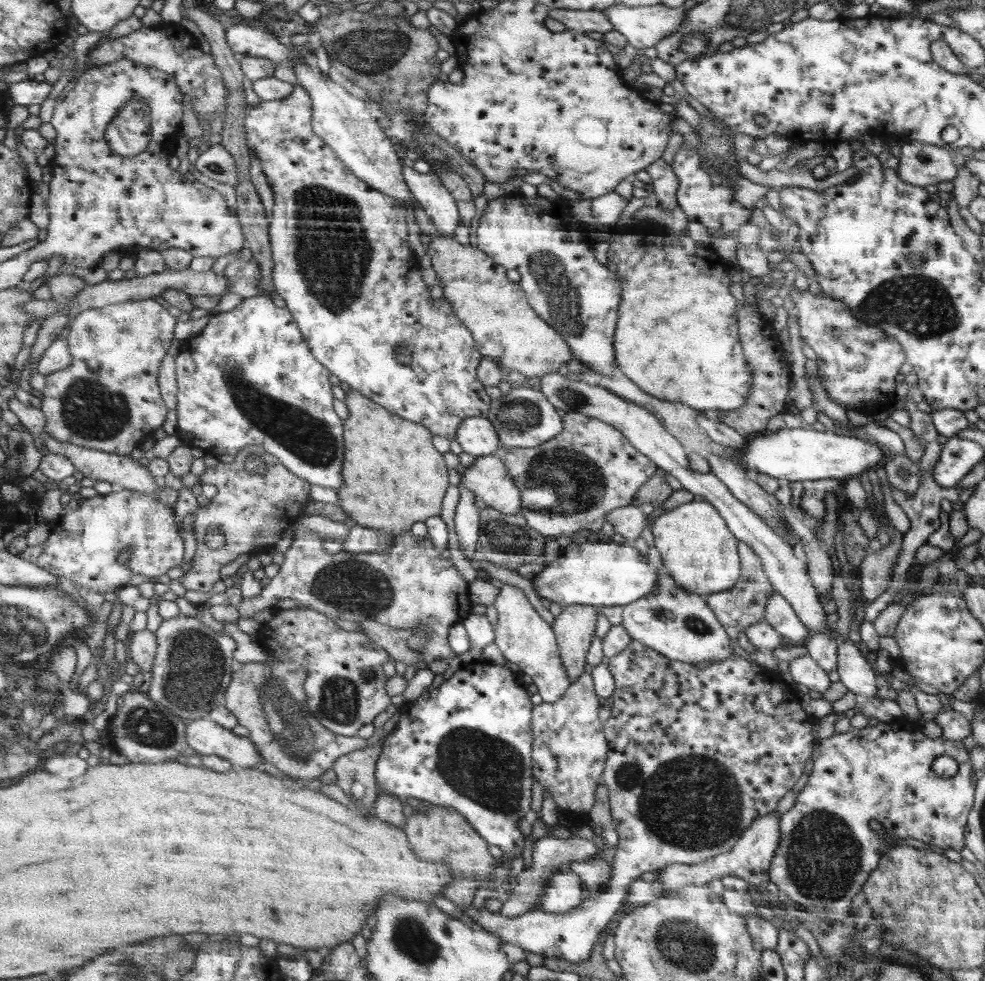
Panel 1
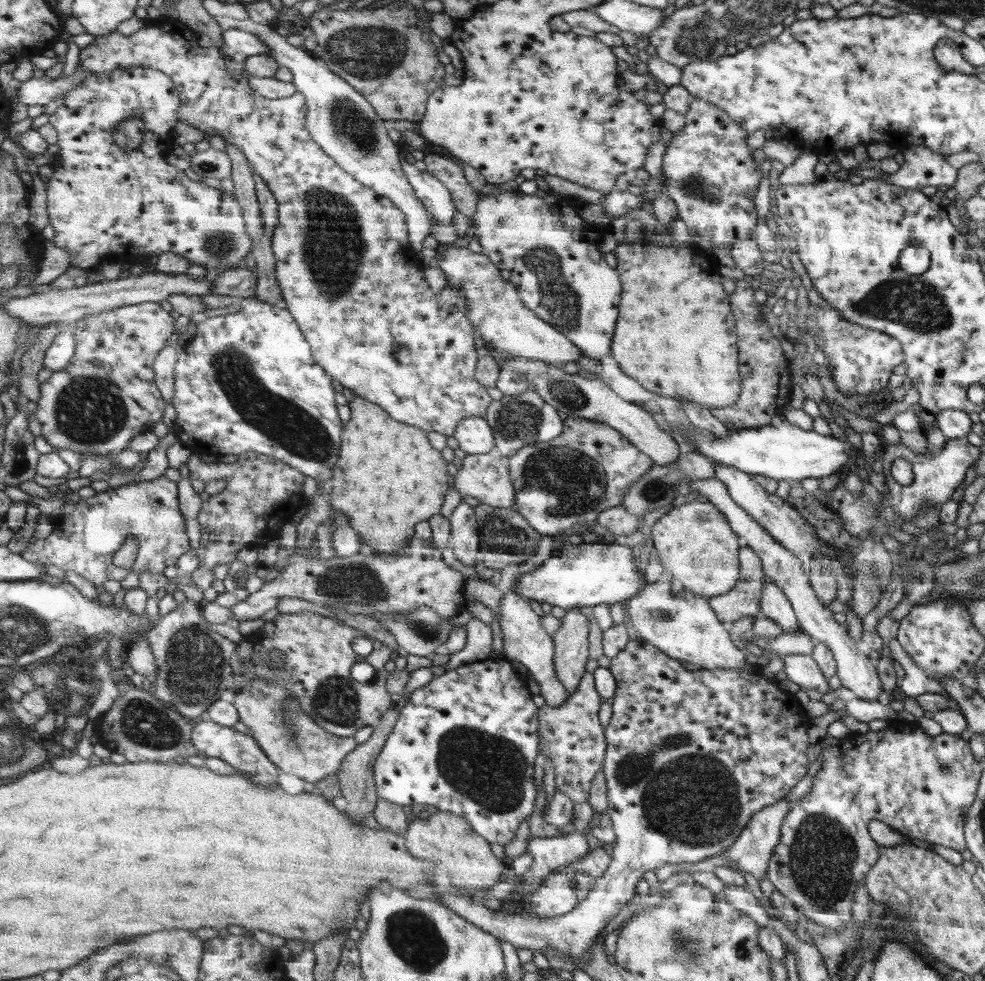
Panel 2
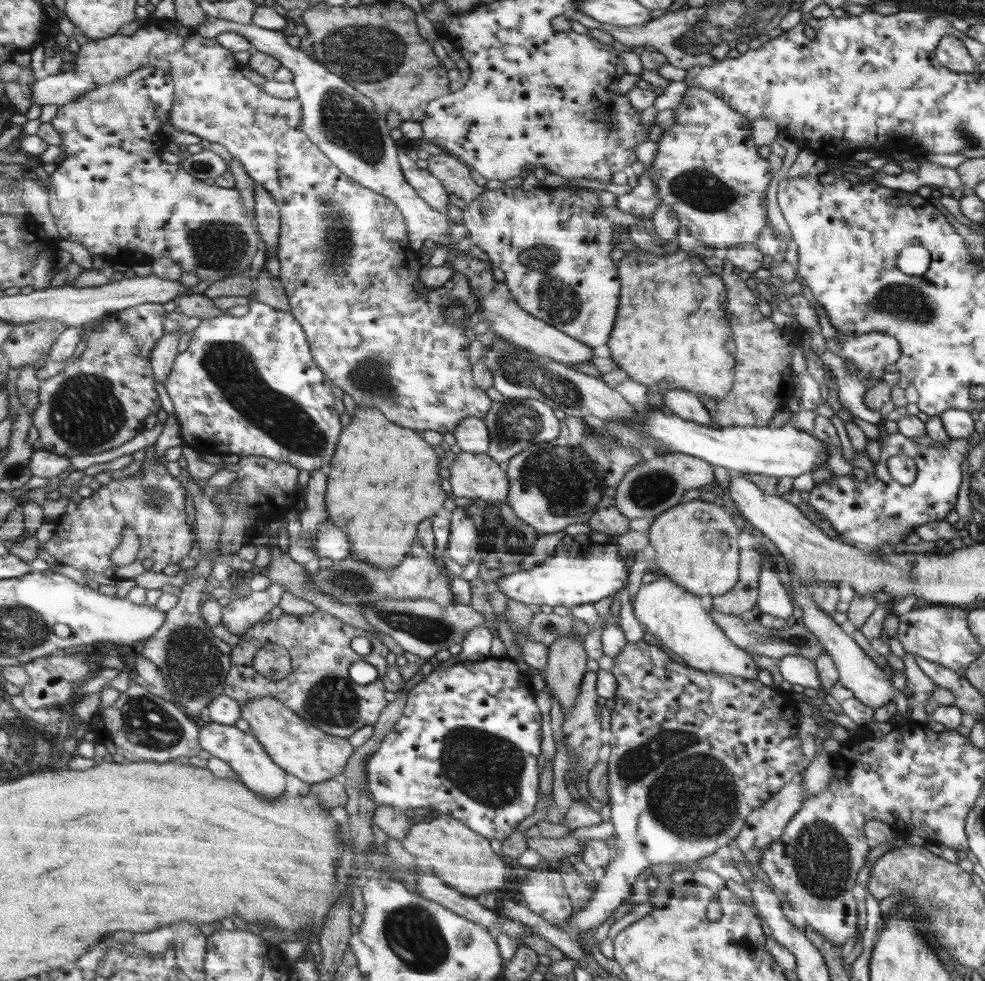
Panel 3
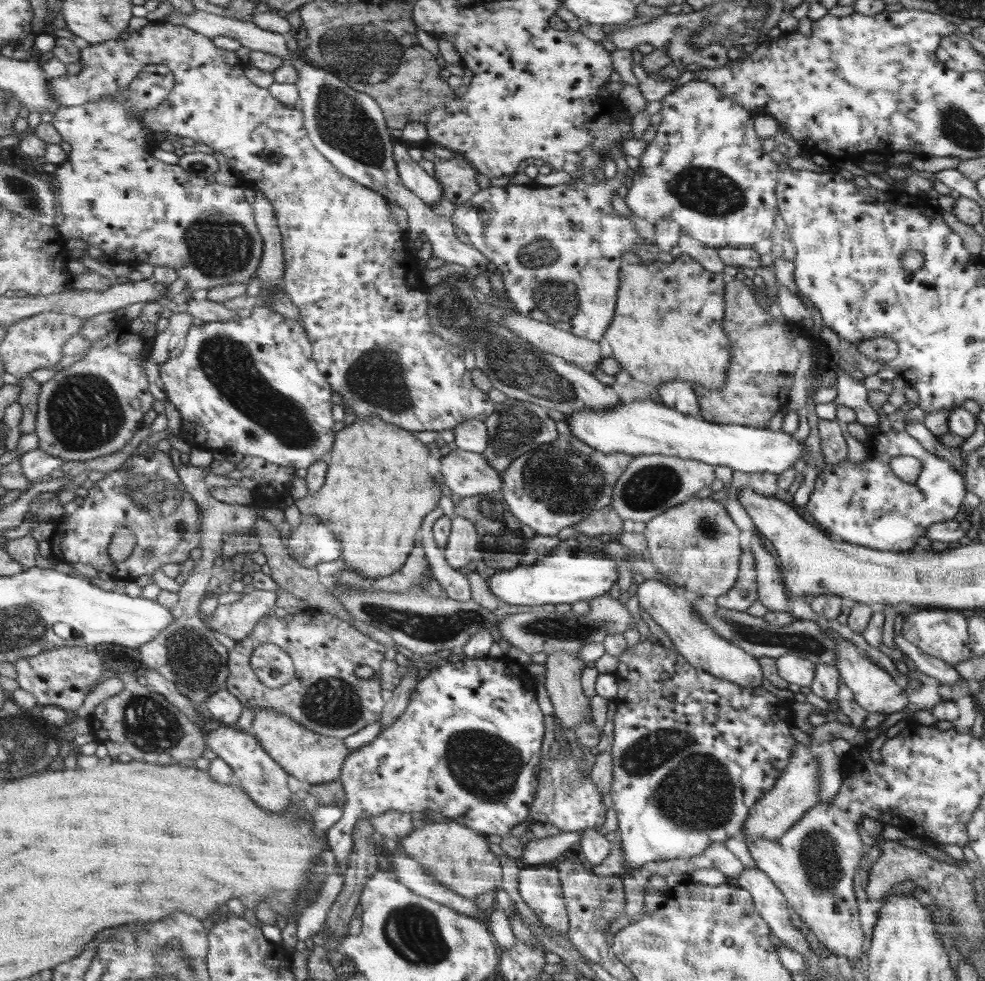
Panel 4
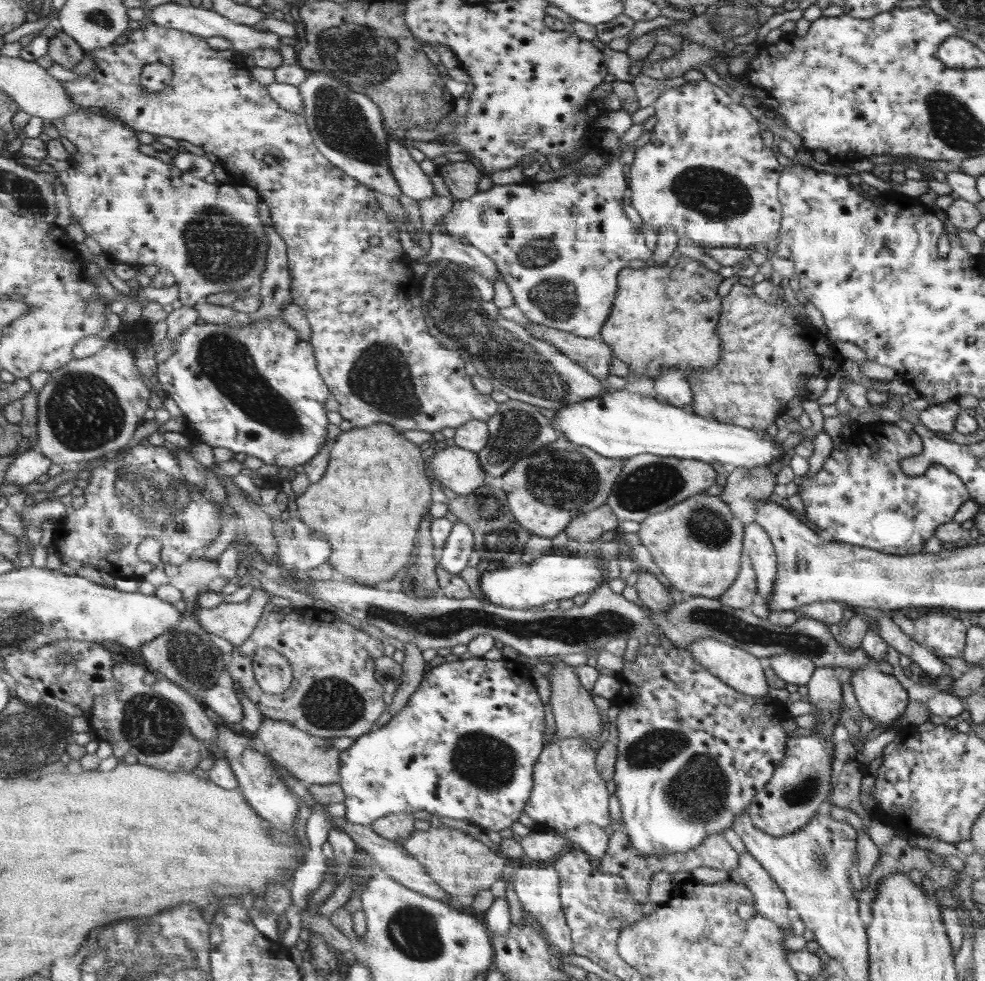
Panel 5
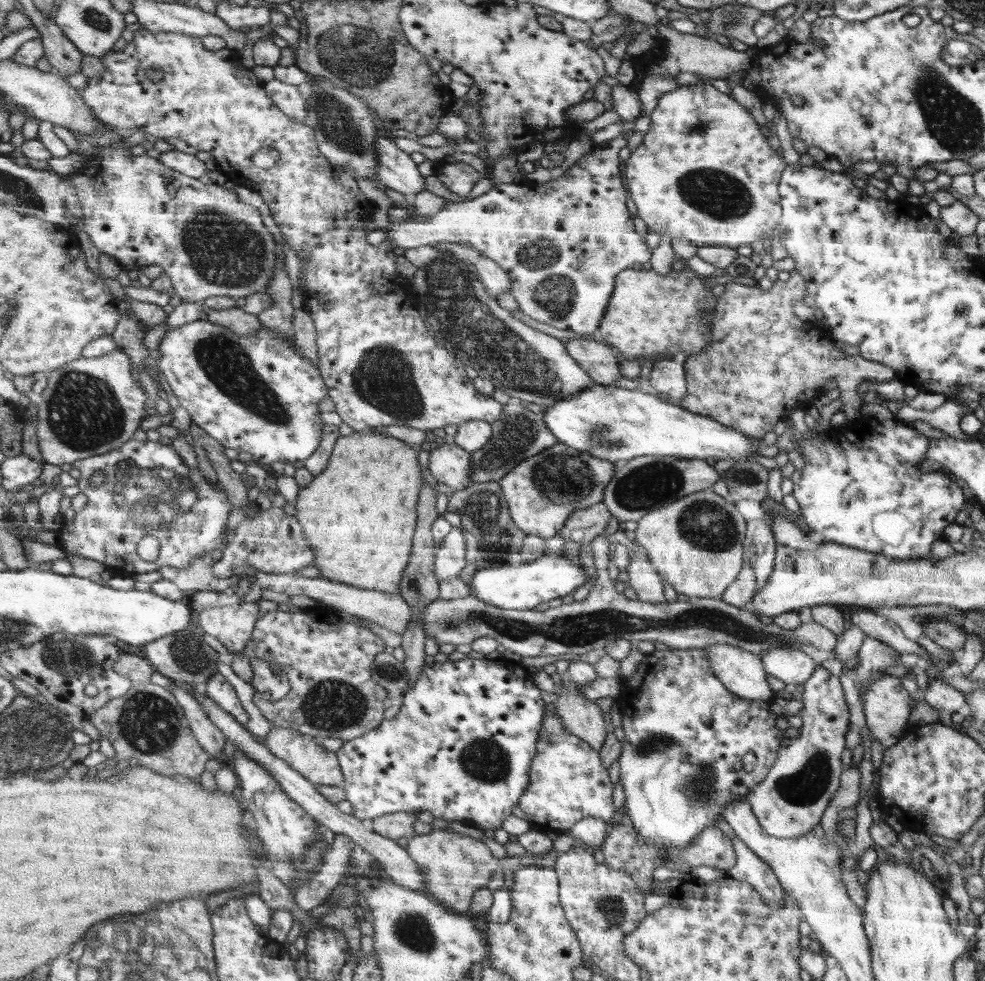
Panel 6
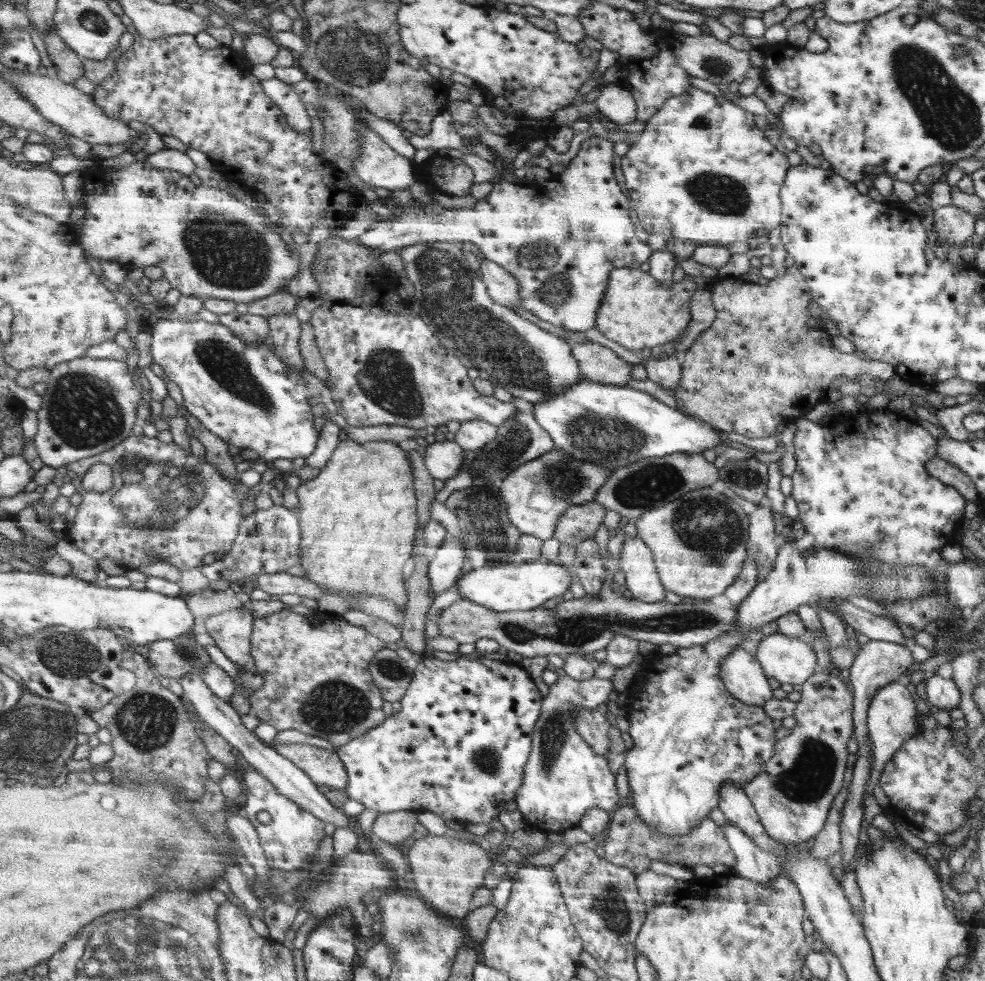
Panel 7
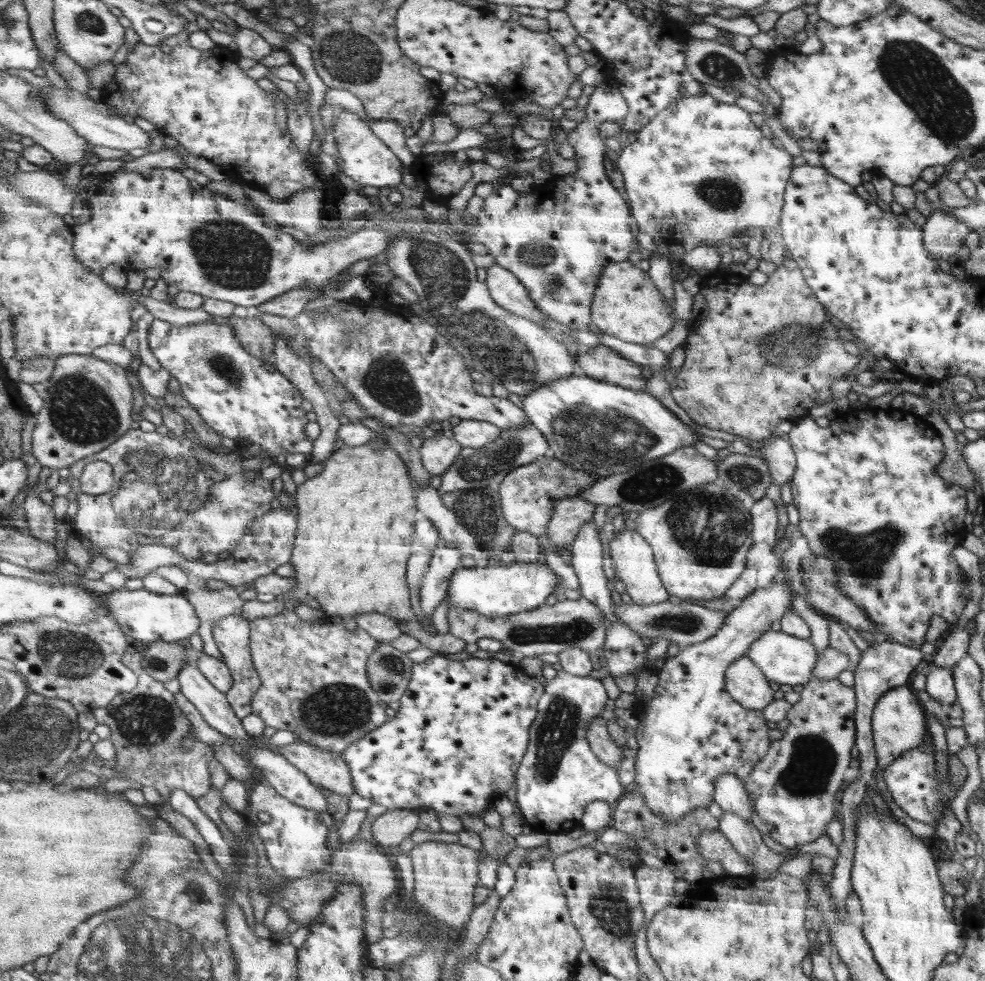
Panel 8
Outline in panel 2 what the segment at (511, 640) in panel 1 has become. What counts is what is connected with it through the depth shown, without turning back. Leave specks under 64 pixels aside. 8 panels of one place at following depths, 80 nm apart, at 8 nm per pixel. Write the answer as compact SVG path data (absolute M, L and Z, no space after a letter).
M513 590L504 593L504 599L500 602L500 611L499 622L502 630L504 656L519 664L528 676L538 682L540 695L545 698L548 706L553 708L560 706L569 695L566 688L558 681L557 668L553 664L556 644L552 642L549 632L542 629L542 622L538 620L538 614L530 608L530 604L526 600L522 600L522 597Z

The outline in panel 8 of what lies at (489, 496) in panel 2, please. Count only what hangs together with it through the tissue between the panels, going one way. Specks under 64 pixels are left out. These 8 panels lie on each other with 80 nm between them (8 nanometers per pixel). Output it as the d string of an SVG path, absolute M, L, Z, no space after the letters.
M436 434L433 438L423 437L418 451L423 467L430 474L442 476L460 456L461 447L461 443L456 439Z

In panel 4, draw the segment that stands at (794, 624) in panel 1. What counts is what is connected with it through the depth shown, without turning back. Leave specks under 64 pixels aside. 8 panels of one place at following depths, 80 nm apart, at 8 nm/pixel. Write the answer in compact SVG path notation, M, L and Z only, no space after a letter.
M754 533L750 540L749 551L756 558L757 600L772 612L789 612L792 606L785 595L785 587L781 583L779 568L772 554L764 547L762 534Z

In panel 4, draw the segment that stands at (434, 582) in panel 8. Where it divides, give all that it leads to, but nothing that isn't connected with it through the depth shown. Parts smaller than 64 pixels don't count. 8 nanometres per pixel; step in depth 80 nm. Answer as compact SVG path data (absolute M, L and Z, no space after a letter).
M457 516L451 520L451 533L443 548L446 562L457 571L479 557L478 533L469 520Z

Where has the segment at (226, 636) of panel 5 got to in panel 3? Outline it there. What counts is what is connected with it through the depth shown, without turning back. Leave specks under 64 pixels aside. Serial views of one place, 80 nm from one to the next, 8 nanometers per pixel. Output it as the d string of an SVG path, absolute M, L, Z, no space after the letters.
M271 584L265 590L252 591L248 596L232 601L223 608L221 625L242 637L253 625L263 621L272 608L278 607L284 592L288 590L283 584Z

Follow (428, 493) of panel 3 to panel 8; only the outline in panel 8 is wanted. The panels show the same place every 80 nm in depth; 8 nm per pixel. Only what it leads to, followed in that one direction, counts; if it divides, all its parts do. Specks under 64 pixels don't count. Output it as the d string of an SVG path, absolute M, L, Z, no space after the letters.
M367 443L360 446L344 446L323 463L322 472L300 484L295 495L297 529L290 555L294 566L295 587L287 593L276 595L282 600L285 611L294 611L298 600L314 598L326 616L346 618L350 615L378 613L399 621L402 634L415 638L422 646L443 654L463 652L467 643L452 634L429 634L412 610L409 586L406 586L406 562L410 548L398 544L410 544L414 536L415 490L408 480L404 459L391 446L372 450Z

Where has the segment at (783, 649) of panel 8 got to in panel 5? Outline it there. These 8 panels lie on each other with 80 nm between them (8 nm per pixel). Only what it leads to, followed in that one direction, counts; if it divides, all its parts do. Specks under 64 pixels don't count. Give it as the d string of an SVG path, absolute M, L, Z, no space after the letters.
M794 653L772 656L767 661L778 678L798 686L807 685L818 668L812 660Z

